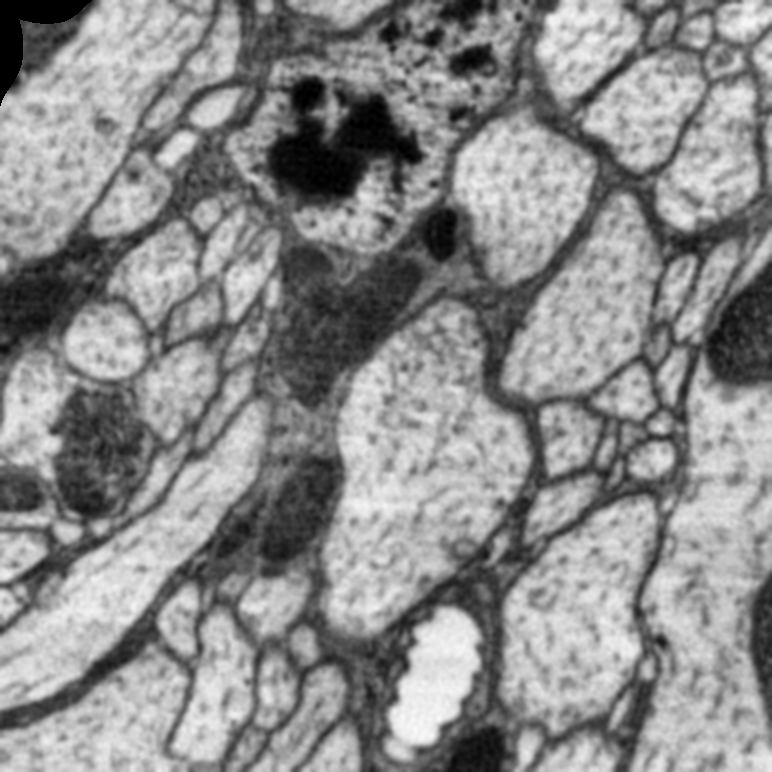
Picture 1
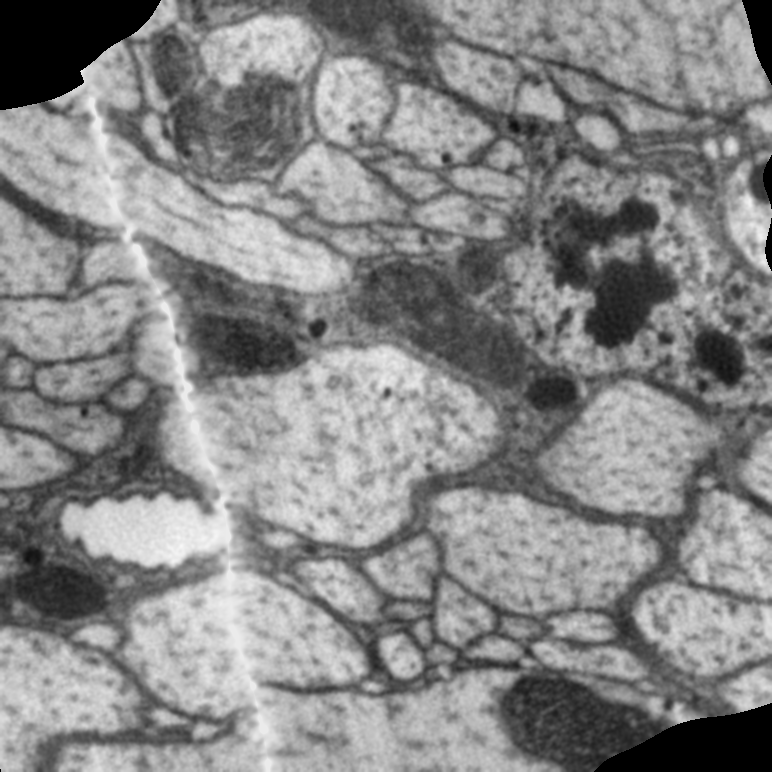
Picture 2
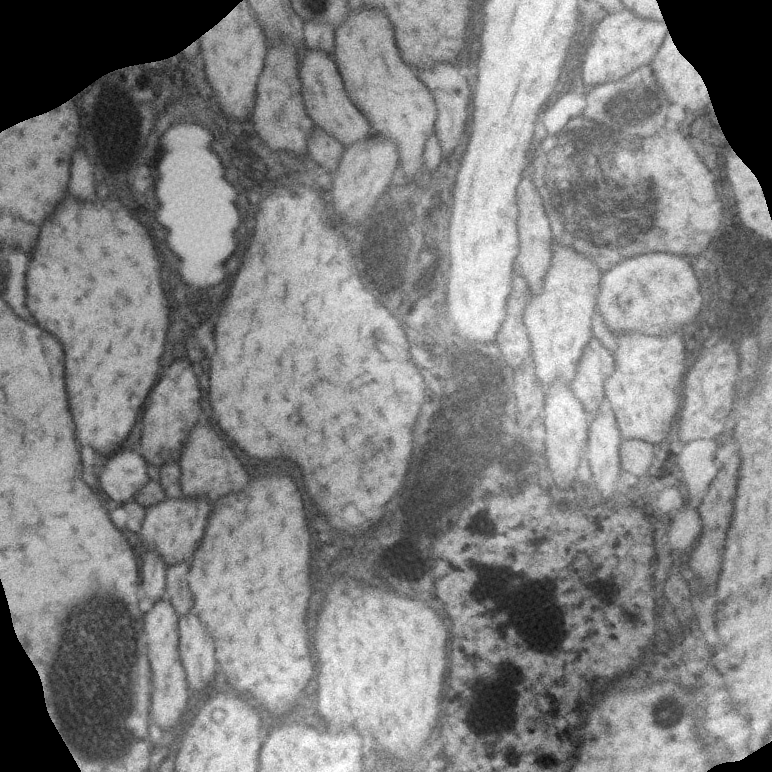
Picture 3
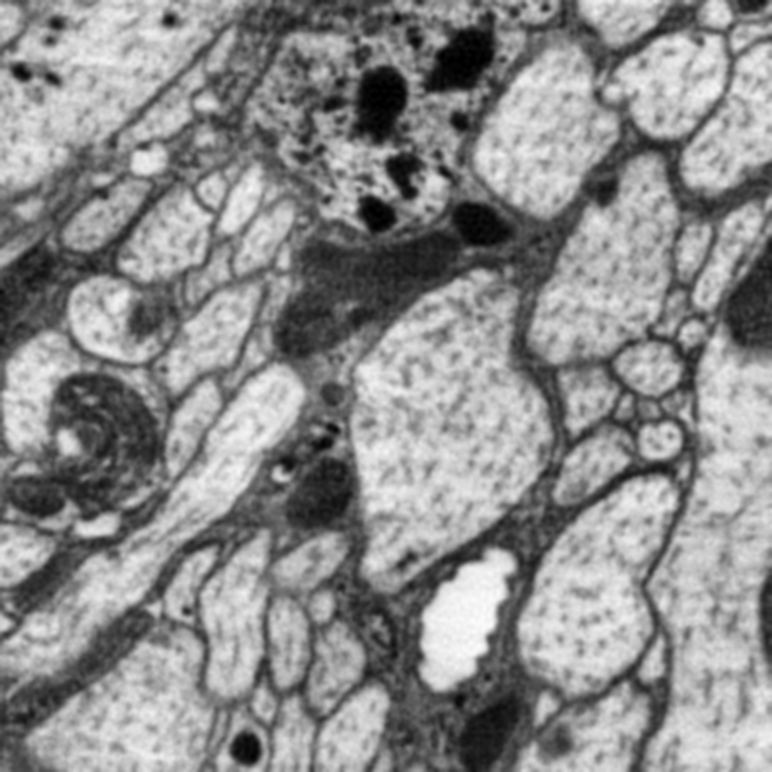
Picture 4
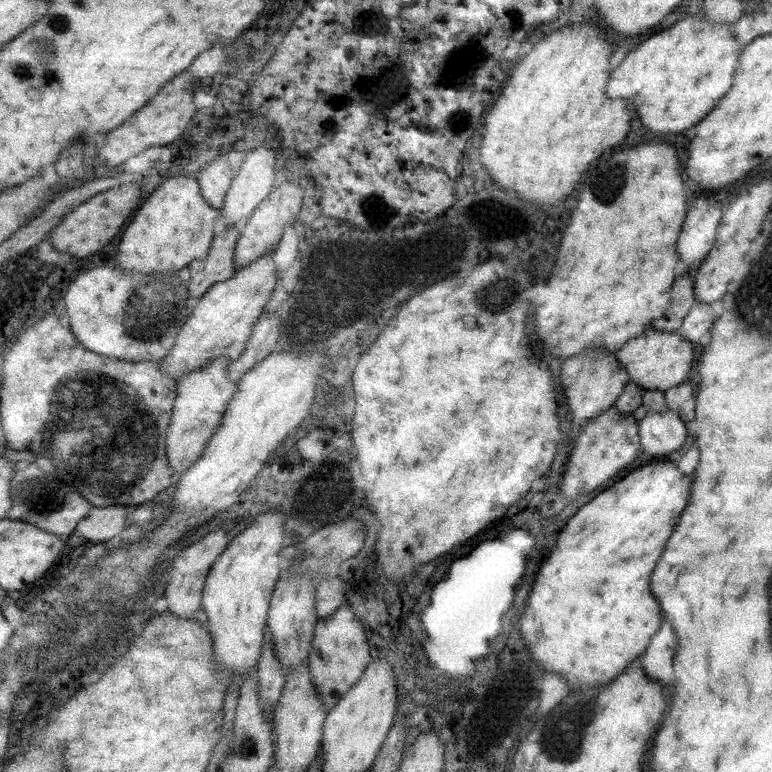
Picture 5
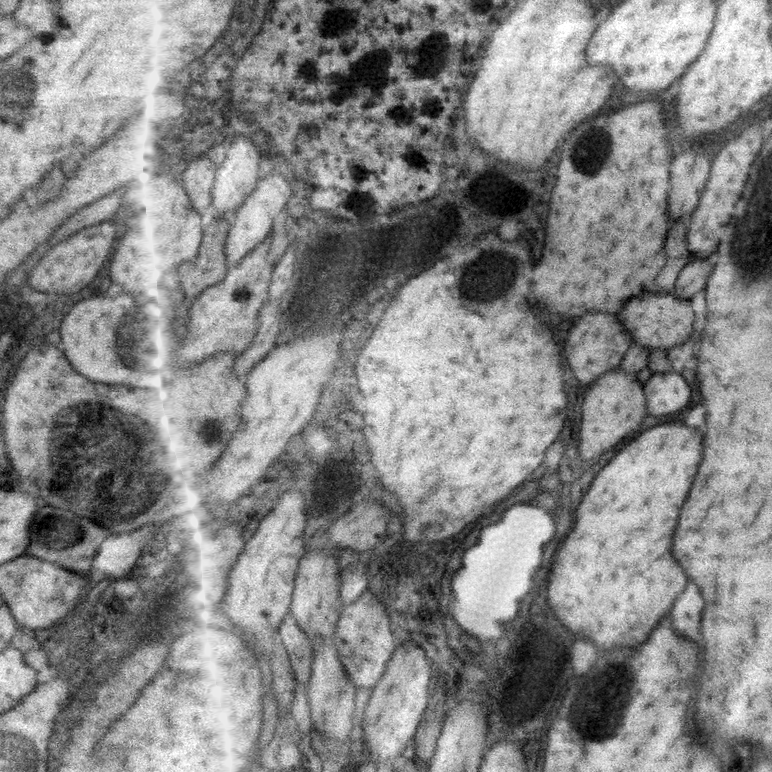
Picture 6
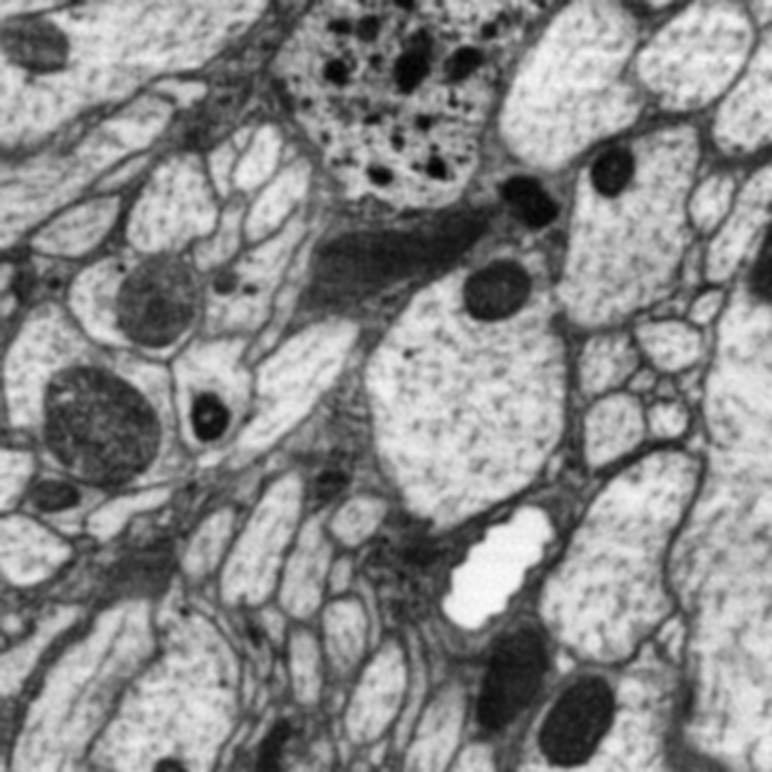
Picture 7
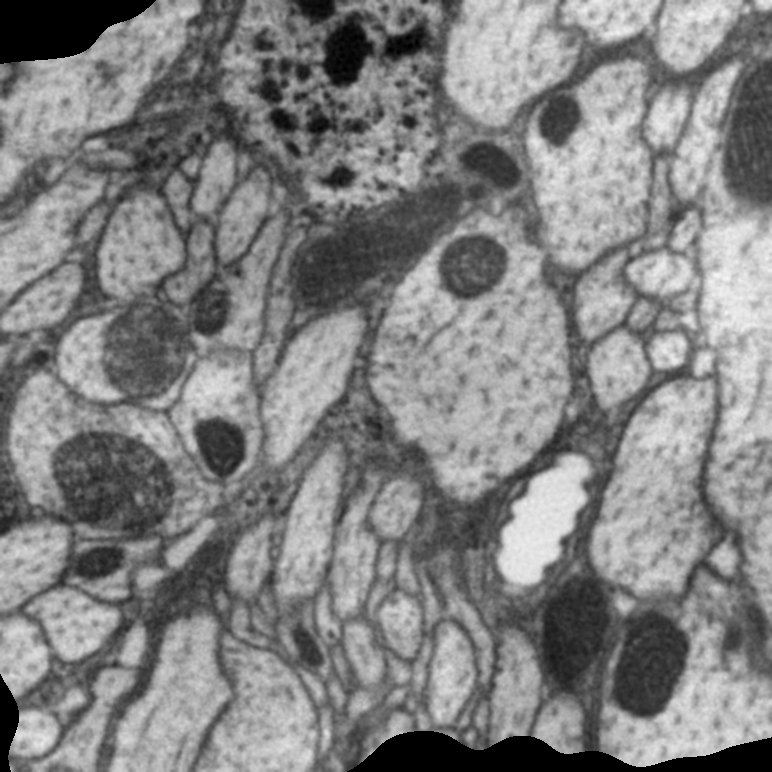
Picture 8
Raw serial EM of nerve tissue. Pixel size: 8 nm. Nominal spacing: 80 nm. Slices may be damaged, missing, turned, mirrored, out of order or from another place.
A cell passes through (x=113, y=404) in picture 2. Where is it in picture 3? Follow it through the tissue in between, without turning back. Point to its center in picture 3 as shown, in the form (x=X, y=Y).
(x=321, y=149)

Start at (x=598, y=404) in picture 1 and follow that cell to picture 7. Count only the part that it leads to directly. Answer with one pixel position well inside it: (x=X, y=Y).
(x=668, y=345)

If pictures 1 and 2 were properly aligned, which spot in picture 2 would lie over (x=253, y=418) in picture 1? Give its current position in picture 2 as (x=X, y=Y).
(x=313, y=263)

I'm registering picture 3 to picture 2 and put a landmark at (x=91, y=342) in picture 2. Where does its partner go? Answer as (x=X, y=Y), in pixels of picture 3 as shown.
(x=363, y=86)

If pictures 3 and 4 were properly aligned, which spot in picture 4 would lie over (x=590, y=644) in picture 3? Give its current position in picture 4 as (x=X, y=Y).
(x=348, y=59)

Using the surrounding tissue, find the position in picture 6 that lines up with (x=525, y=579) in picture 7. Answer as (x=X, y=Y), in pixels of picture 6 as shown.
(x=541, y=559)

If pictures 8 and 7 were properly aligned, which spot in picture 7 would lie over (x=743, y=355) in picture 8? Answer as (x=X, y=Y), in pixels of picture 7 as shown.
(x=741, y=434)

